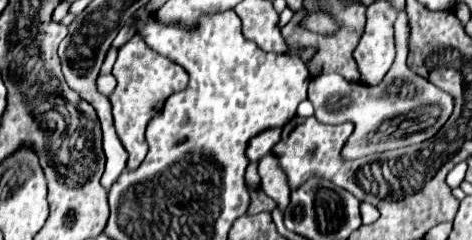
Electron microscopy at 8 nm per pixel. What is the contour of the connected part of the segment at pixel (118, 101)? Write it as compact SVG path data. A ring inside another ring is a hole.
M139 33L133 35L129 43L125 43L119 49L113 75L117 79L117 87L111 93L109 101L113 105L113 119L115 129L129 153L129 165L127 169L137 169L145 155L147 155L147 143L145 143L145 127L153 115L157 115L163 109L163 103L169 95L183 91L189 83L189 75L181 65L171 63L167 57L157 55L157 51L149 49Z

